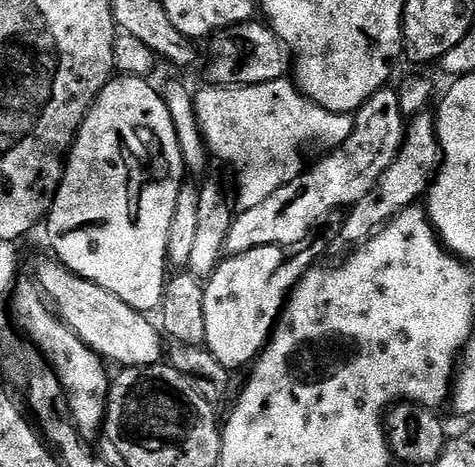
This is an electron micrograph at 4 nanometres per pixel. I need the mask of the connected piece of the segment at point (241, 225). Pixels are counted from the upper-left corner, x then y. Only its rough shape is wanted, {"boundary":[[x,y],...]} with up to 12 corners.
{"boundary":[[398,90],[374,93],[354,133],[241,211],[225,256],[290,249],[351,208],[396,163]]}

